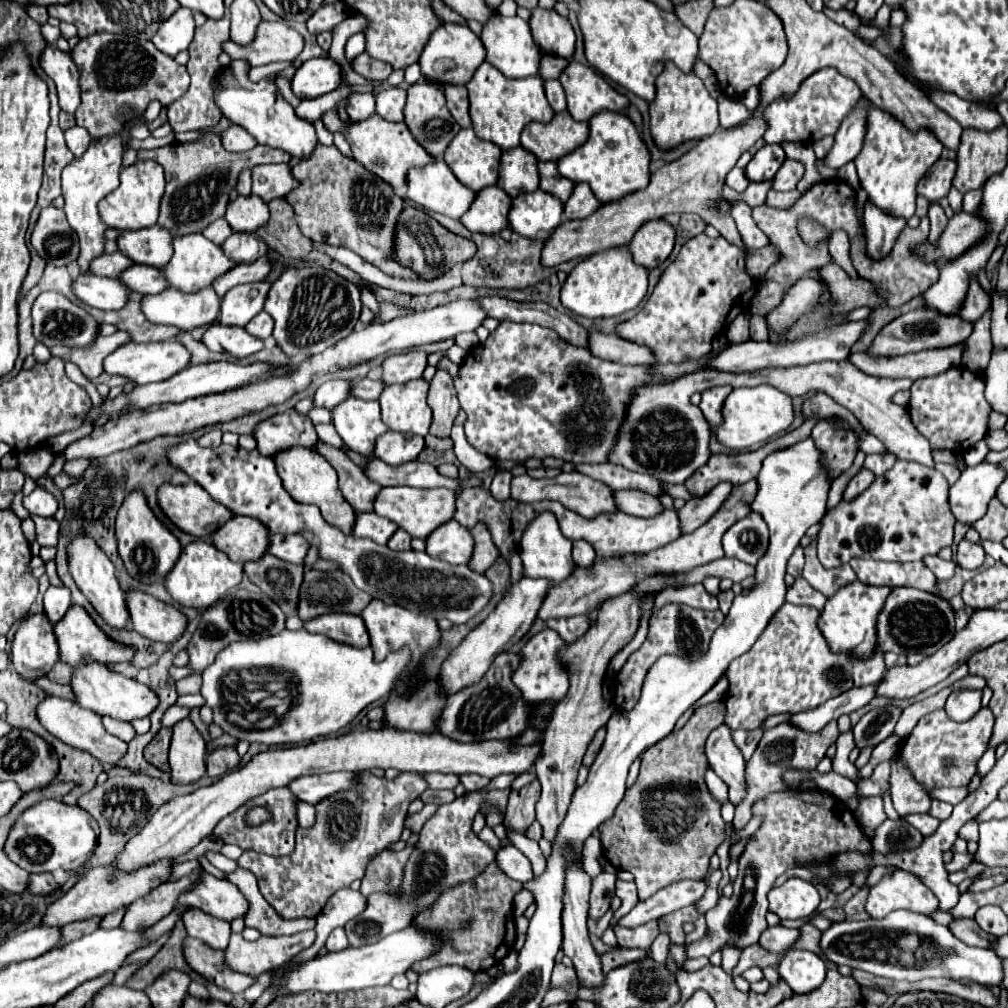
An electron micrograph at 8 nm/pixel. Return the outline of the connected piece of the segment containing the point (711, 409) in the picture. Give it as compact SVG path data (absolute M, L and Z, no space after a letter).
M715 386L715 388L709 388L701 394L701 412L705 416L705 420L717 428L719 424L723 424L723 414L721 414L721 408L723 408L723 400L729 396L733 388L731 386Z

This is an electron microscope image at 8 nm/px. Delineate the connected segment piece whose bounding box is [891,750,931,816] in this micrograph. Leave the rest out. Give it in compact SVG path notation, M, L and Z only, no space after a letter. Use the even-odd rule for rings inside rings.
M899 750L893 754L891 760L891 798L893 806L899 816L915 814L915 812L929 812L931 798L919 784L915 784L915 778L907 768L903 768L903 762L899 760Z

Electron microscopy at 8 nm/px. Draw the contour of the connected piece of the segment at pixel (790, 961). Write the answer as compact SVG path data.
M791 950L777 966L777 972L795 994L807 994L823 984L827 964L813 952Z

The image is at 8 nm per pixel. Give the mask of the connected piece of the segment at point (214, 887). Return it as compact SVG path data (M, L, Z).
M203 874L201 880L193 886L193 890L179 898L175 910L163 916L163 920L159 920L159 924L155 924L147 936L157 942L165 932L175 926L177 920L181 920L187 908L199 908L215 918L231 922L235 918L245 918L247 898L229 880L219 880L211 874Z

